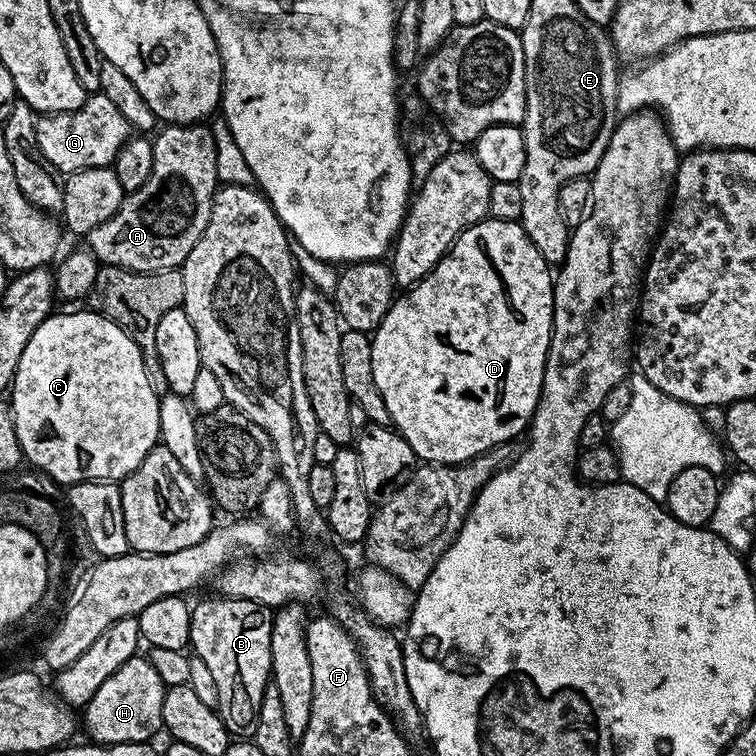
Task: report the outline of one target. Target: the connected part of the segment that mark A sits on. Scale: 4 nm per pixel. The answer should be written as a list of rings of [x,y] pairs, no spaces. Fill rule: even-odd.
[[[204,124],[167,125],[153,139],[154,166],[151,176],[138,190],[127,193],[116,213],[102,226],[90,230],[86,237],[87,247],[96,255],[101,265],[109,264],[131,272],[165,272],[168,268],[179,269],[194,250],[194,242],[202,238],[206,222],[210,222],[212,197],[218,187],[216,179],[215,140],[211,129]]]

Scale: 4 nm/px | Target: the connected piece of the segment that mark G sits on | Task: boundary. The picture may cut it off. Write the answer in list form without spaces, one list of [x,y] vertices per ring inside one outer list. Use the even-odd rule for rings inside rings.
[[[102,94],[89,95],[81,108],[73,112],[41,115],[36,121],[36,133],[46,162],[60,174],[115,165],[116,156],[130,138],[126,118],[122,118],[118,106]]]

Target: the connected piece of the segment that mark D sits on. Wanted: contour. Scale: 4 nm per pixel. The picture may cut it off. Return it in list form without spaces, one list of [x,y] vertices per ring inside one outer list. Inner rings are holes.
[[[485,218],[461,232],[443,258],[418,283],[393,299],[388,313],[370,336],[372,369],[374,382],[382,394],[382,402],[386,402],[386,410],[392,419],[391,427],[408,443],[417,461],[430,464],[465,464],[467,460],[473,460],[478,454],[488,452],[491,448],[515,441],[515,436],[527,429],[536,403],[540,400],[548,347],[552,341],[553,283],[553,269],[544,261],[542,254],[538,254],[534,242],[530,242],[526,230],[519,222]]]

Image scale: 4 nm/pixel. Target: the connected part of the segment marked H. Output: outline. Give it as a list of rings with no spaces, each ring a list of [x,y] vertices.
[[[143,655],[131,656],[128,661],[90,698],[82,712],[82,724],[88,727],[88,732],[93,741],[105,746],[110,744],[143,744],[151,741],[151,736],[156,731],[164,728],[162,718],[162,702],[166,686],[162,678],[158,678],[158,670],[154,670],[151,659],[142,658]]]

